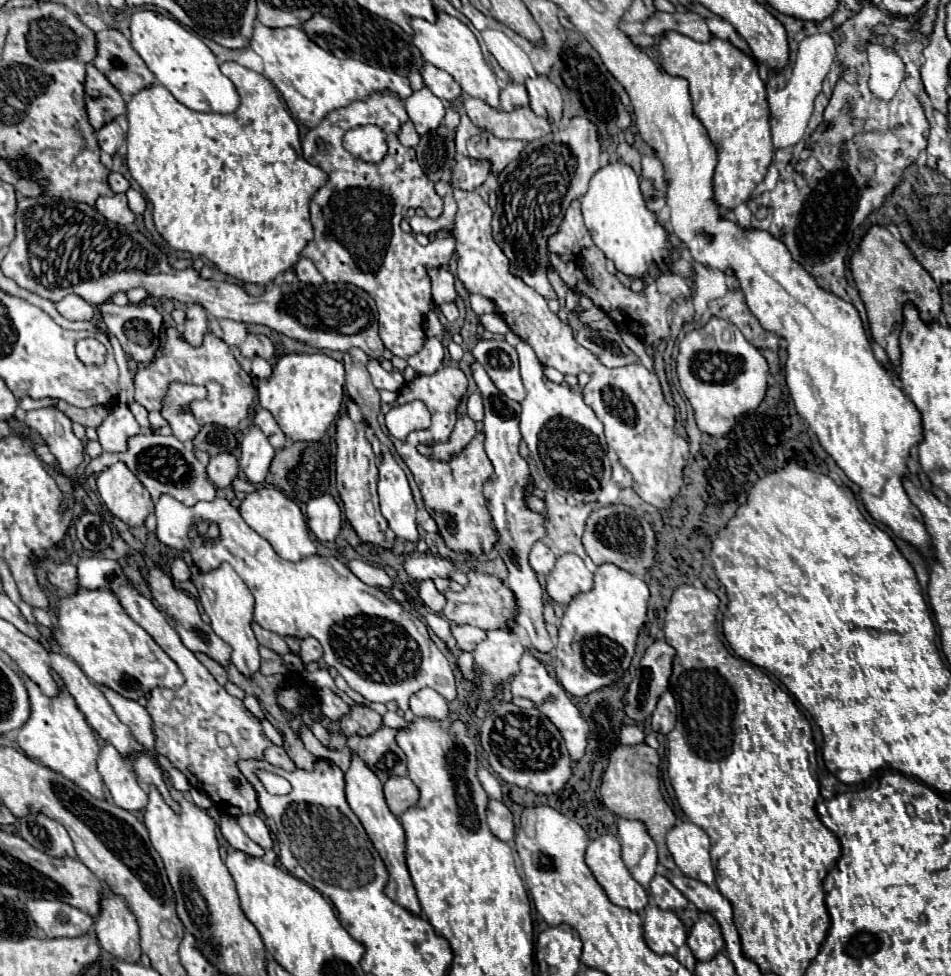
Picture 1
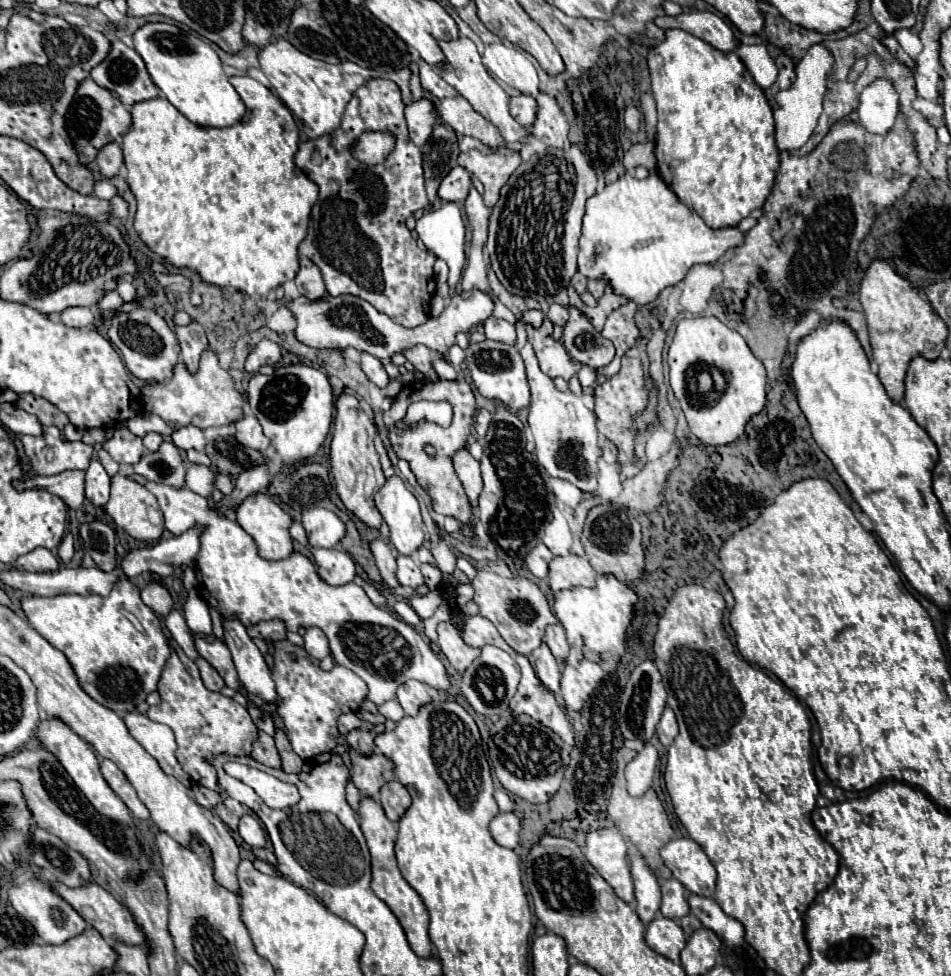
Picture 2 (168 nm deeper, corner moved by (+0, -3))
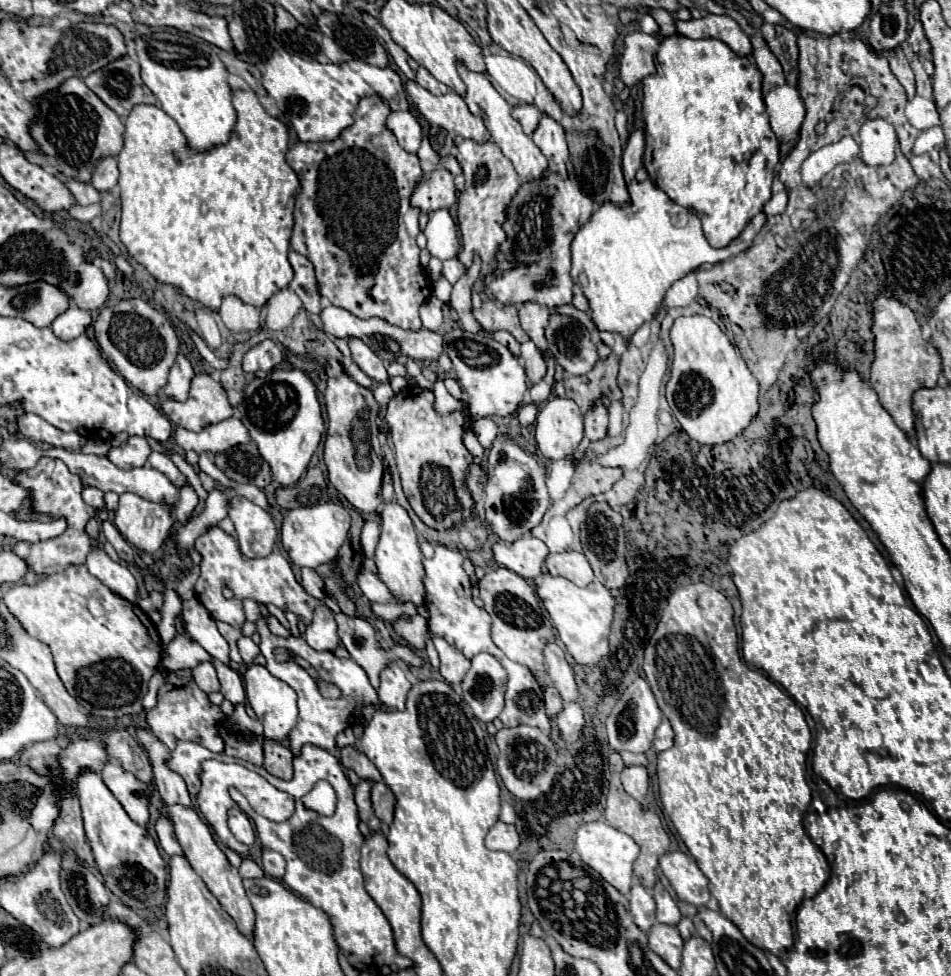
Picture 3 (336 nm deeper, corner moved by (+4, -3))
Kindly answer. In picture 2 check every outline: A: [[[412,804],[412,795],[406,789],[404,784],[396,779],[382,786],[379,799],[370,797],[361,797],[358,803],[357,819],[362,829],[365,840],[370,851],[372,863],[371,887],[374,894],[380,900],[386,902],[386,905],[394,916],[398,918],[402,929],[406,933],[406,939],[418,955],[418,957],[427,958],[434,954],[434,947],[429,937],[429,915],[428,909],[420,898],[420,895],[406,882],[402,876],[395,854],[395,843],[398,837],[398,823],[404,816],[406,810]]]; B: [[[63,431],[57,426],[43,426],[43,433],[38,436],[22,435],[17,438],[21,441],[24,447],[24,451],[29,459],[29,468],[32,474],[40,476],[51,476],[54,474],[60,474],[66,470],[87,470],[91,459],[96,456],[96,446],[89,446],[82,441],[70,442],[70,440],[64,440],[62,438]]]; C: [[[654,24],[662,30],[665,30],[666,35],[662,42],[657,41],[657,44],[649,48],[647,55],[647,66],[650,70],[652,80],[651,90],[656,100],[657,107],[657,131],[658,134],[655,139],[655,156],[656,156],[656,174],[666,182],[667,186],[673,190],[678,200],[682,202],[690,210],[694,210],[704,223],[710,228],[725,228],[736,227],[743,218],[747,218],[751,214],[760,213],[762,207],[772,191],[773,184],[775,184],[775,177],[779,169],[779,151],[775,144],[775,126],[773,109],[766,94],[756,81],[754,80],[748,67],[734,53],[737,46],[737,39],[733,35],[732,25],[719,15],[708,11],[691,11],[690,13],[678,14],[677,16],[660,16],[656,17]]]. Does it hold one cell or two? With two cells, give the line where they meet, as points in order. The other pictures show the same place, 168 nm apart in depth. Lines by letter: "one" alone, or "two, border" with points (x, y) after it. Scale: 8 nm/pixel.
A: two, border (378, 799), (383, 812), (397, 824)
B: one
C: two, border (665, 30), (668, 28), (683, 29), (721, 51), (733, 51)

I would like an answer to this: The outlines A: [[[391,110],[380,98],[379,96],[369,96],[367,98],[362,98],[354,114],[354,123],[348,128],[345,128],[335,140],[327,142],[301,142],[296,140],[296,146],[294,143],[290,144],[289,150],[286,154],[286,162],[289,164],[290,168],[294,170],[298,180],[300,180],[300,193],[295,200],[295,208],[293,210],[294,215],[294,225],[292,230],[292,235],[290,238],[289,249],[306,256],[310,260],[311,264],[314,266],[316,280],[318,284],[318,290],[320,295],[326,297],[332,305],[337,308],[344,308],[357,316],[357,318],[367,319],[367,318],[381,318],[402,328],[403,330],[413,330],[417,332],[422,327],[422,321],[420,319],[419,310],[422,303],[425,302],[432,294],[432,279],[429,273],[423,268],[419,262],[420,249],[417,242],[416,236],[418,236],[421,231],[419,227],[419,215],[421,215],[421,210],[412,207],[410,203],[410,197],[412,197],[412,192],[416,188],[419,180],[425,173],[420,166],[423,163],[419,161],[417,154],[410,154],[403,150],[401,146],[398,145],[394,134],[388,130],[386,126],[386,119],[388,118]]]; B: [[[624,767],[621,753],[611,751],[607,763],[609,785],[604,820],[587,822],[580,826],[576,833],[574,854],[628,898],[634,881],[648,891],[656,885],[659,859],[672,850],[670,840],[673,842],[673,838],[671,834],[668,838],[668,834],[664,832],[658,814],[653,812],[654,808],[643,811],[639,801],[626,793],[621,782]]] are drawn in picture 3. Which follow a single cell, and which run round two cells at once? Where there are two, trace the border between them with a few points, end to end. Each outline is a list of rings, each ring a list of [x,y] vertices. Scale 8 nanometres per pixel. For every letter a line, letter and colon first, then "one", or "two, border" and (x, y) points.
A: one
B: two, border (604, 819), (608, 824), (623, 831), (639, 847), (638, 855), (632, 865), (634, 880)

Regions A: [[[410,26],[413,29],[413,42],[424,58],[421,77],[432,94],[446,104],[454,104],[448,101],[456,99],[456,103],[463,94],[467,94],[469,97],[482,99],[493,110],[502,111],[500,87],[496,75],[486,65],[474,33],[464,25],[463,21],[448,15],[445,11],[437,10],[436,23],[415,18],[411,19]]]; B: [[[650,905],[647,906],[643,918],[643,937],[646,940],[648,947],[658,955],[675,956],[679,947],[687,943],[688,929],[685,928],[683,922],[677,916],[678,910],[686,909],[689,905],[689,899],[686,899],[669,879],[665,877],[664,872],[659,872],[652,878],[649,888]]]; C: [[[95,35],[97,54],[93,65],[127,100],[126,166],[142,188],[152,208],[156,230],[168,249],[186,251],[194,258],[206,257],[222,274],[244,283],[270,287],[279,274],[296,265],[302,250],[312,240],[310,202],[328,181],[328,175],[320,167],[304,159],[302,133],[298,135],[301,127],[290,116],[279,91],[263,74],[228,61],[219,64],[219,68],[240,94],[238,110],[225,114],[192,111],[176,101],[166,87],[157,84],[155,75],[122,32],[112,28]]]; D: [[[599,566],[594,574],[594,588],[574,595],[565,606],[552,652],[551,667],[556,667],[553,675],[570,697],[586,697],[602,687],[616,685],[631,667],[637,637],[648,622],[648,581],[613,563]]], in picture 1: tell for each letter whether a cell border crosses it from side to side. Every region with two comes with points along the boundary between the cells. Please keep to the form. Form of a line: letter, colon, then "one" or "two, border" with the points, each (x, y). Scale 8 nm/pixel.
A: two, border (424, 62), (430, 62), (437, 68), (445, 70), (463, 93)
B: two, border (650, 903), (652, 902), (661, 908), (676, 912)
C: two, border (155, 82), (138, 90), (126, 99)
D: one

